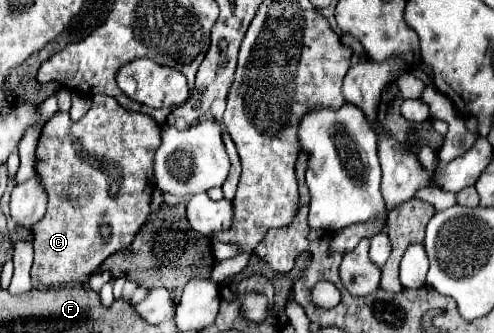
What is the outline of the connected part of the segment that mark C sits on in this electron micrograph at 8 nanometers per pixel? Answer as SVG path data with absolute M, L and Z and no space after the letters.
M93 95L91 109L81 121L71 121L69 113L57 111L43 127L35 171L47 193L47 213L33 225L35 237L35 263L33 263L33 281L47 285L57 285L63 281L85 279L113 253L123 251L131 245L135 233L141 229L149 215L151 193L155 191L153 177L153 157L161 145L163 125L155 119L125 111L109 95Z

